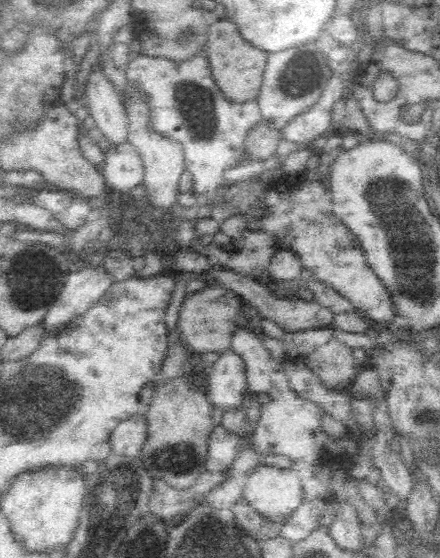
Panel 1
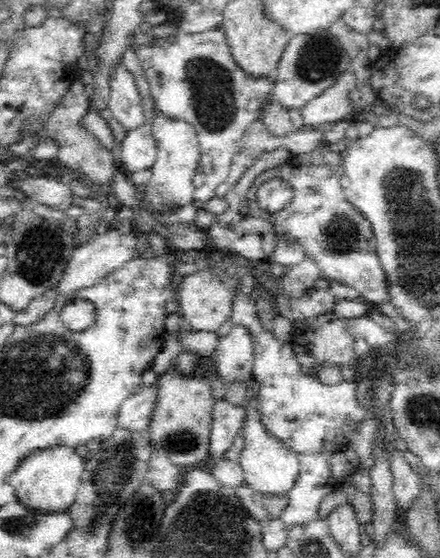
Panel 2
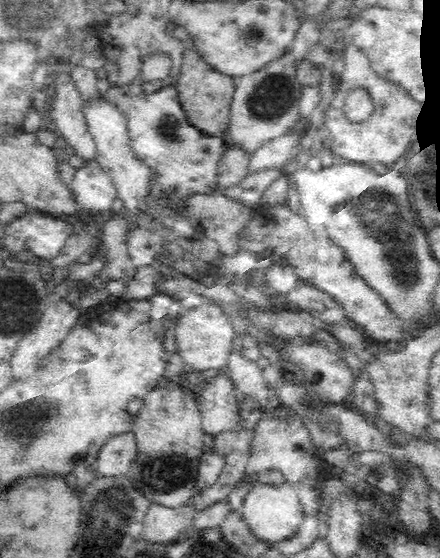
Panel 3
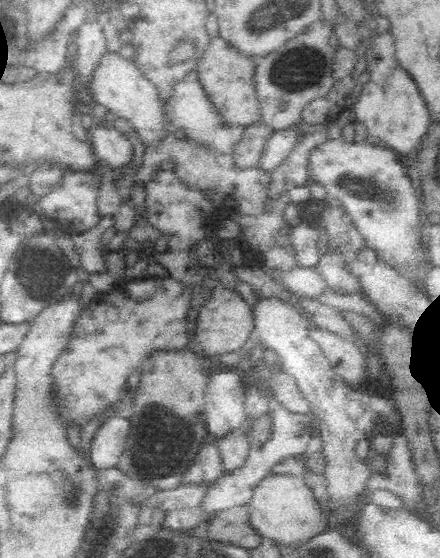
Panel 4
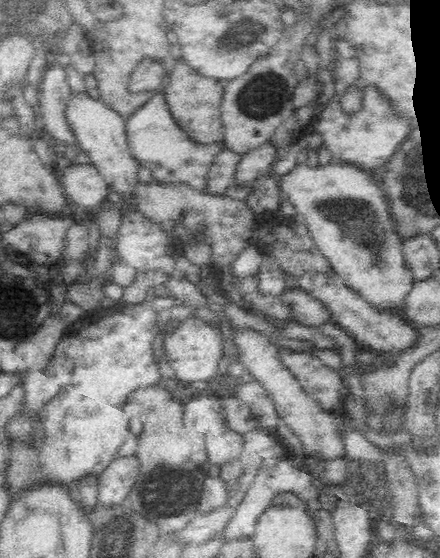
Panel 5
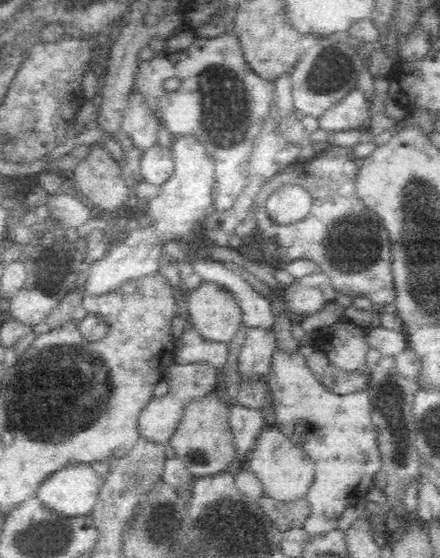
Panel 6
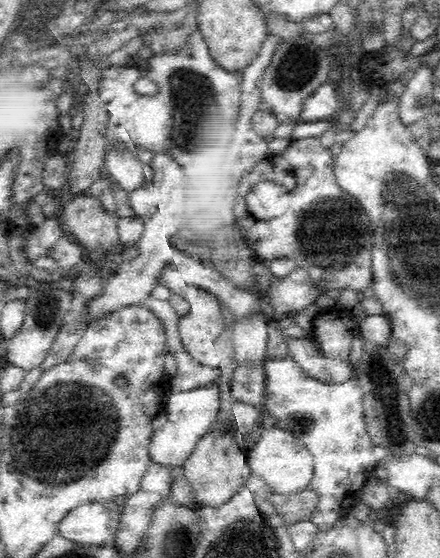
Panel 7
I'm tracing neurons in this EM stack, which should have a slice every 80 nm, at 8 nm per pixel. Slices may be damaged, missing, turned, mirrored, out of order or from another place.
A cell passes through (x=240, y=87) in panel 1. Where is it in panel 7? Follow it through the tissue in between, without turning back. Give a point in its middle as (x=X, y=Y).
(x=234, y=29)

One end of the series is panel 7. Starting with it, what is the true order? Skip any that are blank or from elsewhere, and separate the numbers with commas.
7, 6, 2, 1, 3, 5, 4

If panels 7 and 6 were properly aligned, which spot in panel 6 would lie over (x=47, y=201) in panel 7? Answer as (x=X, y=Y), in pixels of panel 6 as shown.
(x=62, y=163)

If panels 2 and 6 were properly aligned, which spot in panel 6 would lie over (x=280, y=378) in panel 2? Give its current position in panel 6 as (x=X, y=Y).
(x=297, y=387)

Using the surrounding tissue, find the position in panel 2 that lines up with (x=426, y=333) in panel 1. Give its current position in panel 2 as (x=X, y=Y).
(x=432, y=322)

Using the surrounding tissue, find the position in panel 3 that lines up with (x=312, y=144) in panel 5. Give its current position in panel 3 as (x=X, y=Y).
(x=319, y=144)

